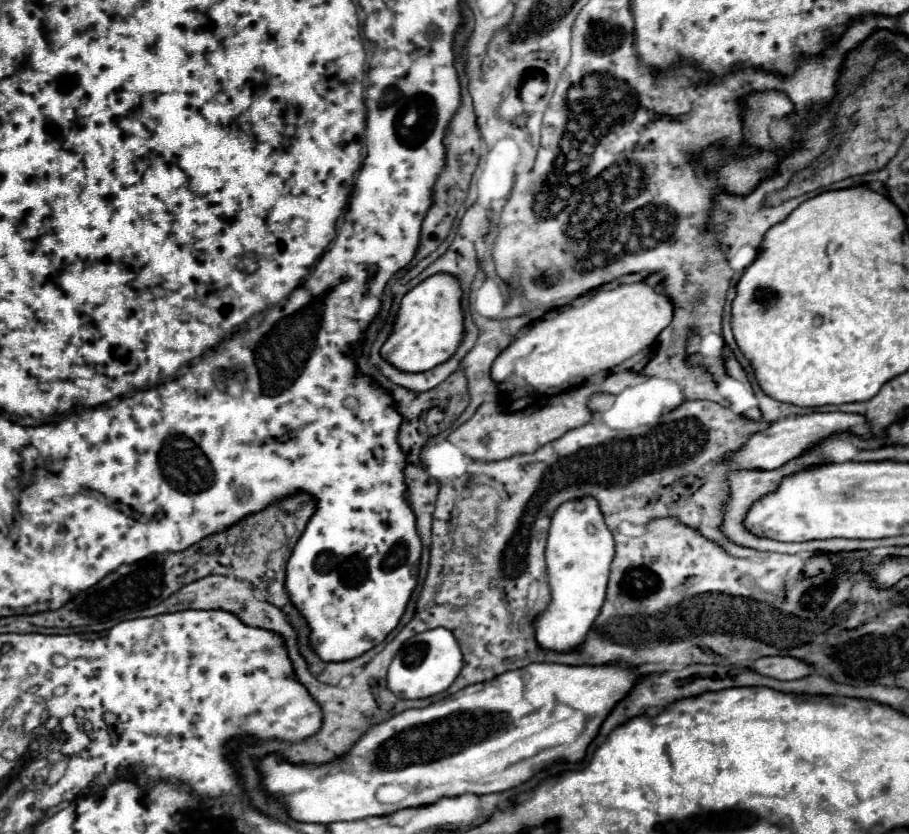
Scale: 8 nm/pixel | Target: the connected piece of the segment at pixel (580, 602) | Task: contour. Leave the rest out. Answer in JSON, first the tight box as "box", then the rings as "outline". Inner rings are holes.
{"box":[534,497,614,651],"outline":[[[582,497],[562,503],[552,515],[546,545],[548,581],[552,603],[534,621],[536,641],[544,649],[570,651],[584,641],[606,597],[610,565],[614,559],[614,539],[604,523],[604,515],[594,497]]]}

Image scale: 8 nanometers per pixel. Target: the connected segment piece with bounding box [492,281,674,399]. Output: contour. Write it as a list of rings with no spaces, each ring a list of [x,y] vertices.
[[[646,281],[600,291],[584,305],[566,305],[534,321],[532,327],[494,361],[492,377],[512,399],[544,393],[552,387],[580,385],[594,373],[612,369],[632,355],[652,349],[662,329],[670,325],[672,315],[672,299],[668,299],[666,293],[654,291]]]

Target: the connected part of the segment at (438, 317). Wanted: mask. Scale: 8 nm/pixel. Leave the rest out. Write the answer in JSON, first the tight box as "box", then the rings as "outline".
{"box":[380,273,464,373],"outline":[[[436,273],[418,283],[414,289],[410,289],[404,295],[400,303],[394,331],[380,349],[382,357],[388,359],[394,367],[410,373],[428,371],[448,361],[464,339],[464,315],[460,299],[462,299],[462,287],[454,275]]]}

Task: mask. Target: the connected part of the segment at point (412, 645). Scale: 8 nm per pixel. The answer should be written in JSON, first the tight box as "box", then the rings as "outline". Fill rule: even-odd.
{"box":[388,627,462,699],"outline":[[[438,627],[414,635],[400,647],[388,669],[388,689],[402,699],[426,699],[444,693],[462,669],[462,653],[452,631]]]}

